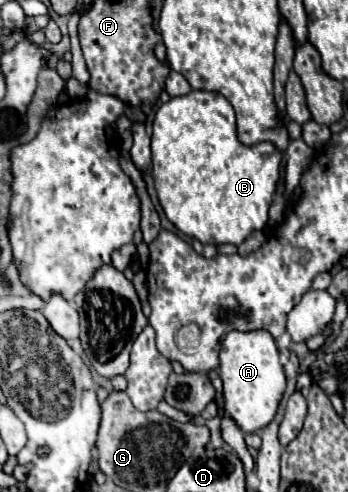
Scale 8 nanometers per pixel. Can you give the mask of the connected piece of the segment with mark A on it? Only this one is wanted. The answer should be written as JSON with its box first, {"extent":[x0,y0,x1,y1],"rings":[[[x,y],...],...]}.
{"extent":[220,330,286,432],"rings":[[[232,330],[220,348],[220,378],[224,382],[226,414],[230,414],[242,432],[256,432],[264,428],[276,414],[278,402],[286,388],[282,364],[274,336],[268,330]]]}

